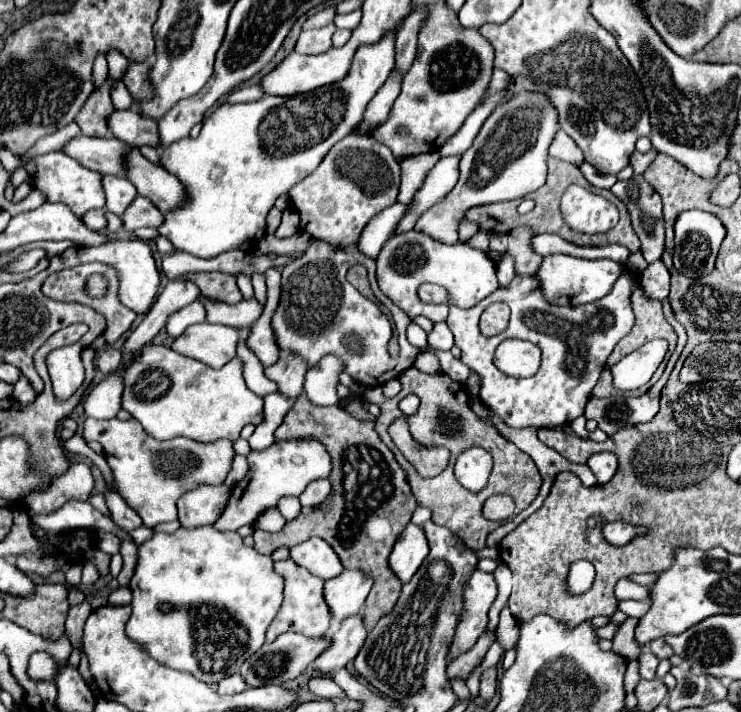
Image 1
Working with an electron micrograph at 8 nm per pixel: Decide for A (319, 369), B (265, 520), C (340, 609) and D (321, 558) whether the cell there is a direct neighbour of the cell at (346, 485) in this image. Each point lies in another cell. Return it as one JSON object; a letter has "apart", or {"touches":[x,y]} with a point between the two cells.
{"A":{"touches":[316,404]},"B":{"touches":[268,530]},"C":{"touches":[372,579]},"D":{"touches":[326,543]}}

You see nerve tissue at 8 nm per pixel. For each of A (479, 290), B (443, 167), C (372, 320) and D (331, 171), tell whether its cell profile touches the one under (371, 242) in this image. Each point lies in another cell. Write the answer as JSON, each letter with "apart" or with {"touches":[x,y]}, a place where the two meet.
{"A":{"touches":[382,246]},"B":{"touches":[399,218]},"C":{"touches":[364,253]},"D":{"touches":[370,219]}}

